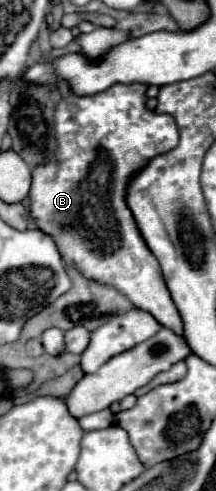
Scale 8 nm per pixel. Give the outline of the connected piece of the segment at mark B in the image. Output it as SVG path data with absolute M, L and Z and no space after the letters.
M114 84L104 92L94 96L76 96L68 92L54 110L54 128L56 128L56 150L50 160L32 168L32 186L30 186L30 218L38 230L54 238L62 260L78 270L84 278L112 286L122 292L130 302L146 312L152 312L162 326L172 328L182 334L180 314L170 298L166 282L160 272L158 260L152 256L146 246L136 220L126 204L130 180L156 156L178 146L178 126L170 114L158 114L146 108L146 90L148 84Z

